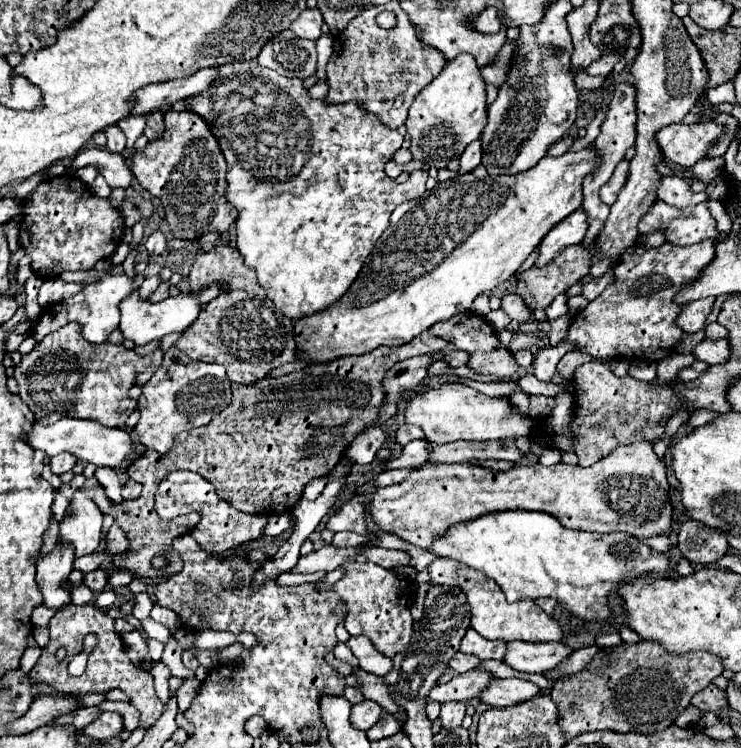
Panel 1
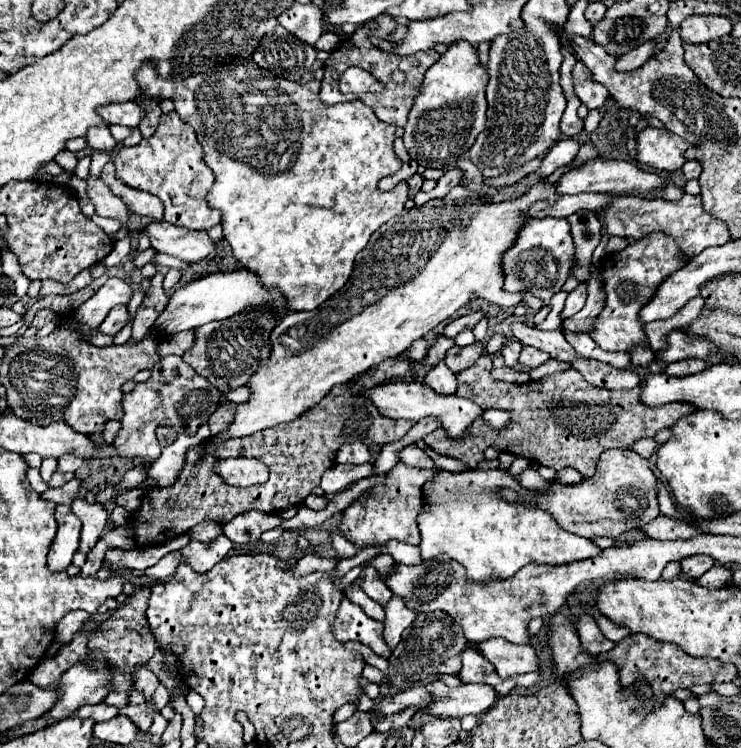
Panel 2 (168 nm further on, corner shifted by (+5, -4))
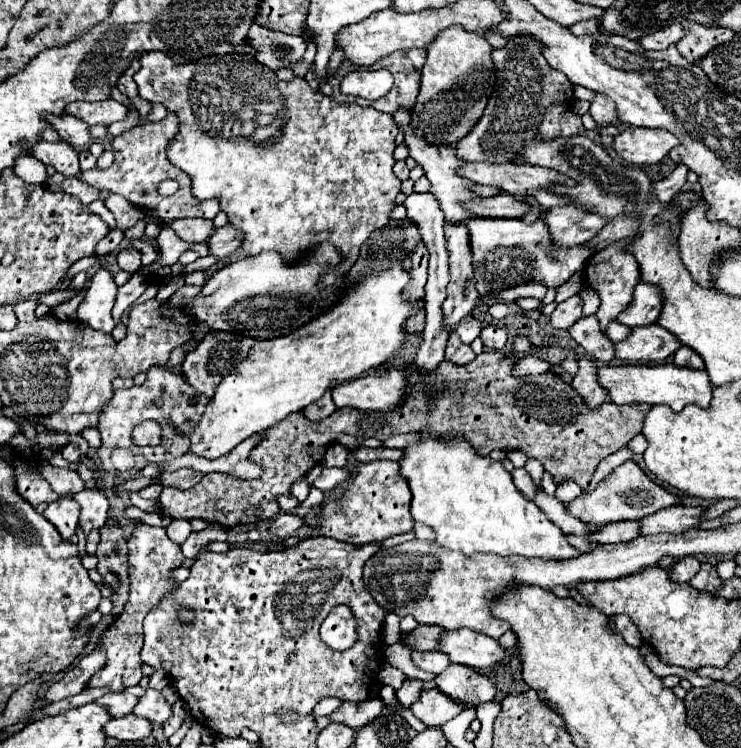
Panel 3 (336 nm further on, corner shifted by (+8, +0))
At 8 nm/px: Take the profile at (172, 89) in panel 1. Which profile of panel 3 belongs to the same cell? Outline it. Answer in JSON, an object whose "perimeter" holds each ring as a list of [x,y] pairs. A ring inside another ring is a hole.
{"perimeter":[[[101,100],[101,102],[73,102],[65,106],[65,114],[75,116],[87,124],[103,124],[109,126],[113,122],[127,118],[127,108],[115,100]]]}

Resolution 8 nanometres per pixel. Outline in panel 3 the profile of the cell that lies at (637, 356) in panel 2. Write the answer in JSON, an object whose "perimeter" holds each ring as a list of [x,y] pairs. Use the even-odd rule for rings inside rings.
{"perimeter":[[[595,316],[589,318],[581,318],[579,322],[575,322],[569,330],[571,338],[587,352],[591,354],[595,360],[599,362],[609,362],[615,358],[615,350],[613,350],[613,342],[603,334],[603,330],[599,328],[599,320]]]}

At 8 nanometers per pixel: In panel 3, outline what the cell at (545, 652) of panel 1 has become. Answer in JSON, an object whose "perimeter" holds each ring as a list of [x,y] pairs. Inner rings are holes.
{"perimeter":[[[469,628],[445,630],[439,638],[437,652],[447,654],[453,664],[469,668],[489,668],[505,656],[505,650],[499,648],[497,640]]]}

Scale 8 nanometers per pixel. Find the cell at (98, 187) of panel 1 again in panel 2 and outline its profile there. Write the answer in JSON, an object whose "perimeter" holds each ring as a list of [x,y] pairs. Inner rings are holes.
{"perimeter":[[[94,152],[94,154],[92,154],[90,176],[92,176],[92,178],[100,178],[100,172],[102,172],[102,168],[106,166],[108,160],[110,160],[110,154],[108,154],[108,152]]]}

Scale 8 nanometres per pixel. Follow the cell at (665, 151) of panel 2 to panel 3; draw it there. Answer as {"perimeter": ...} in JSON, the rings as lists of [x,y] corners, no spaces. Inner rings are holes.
{"perimeter":[[[627,128],[613,138],[613,150],[629,164],[657,164],[679,140],[661,128]]]}

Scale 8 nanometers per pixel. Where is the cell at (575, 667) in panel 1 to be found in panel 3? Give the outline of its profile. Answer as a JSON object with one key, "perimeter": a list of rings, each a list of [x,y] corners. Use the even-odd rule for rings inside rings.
{"perimeter":[[[449,664],[445,672],[435,676],[435,686],[449,696],[451,700],[463,706],[477,706],[481,702],[489,702],[495,698],[497,688],[487,678],[469,670],[469,666],[453,666]]]}

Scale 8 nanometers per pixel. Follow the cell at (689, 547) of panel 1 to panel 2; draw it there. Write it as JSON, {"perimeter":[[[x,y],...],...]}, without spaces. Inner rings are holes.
{"perimeter":[[[696,554],[696,556],[688,556],[688,558],[680,560],[680,566],[688,578],[696,580],[714,566],[714,558],[712,556],[708,558],[708,554]]]}

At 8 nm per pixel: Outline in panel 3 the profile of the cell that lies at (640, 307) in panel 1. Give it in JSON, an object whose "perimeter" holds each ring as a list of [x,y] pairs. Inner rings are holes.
{"perimeter":[[[617,242],[613,246],[607,246],[605,250],[593,254],[593,258],[589,260],[585,274],[587,274],[587,284],[599,294],[601,298],[601,306],[597,310],[597,318],[601,322],[601,328],[605,330],[609,320],[615,320],[631,302],[633,298],[633,288],[639,284],[639,266],[635,262],[635,258],[623,250],[625,242]]]}

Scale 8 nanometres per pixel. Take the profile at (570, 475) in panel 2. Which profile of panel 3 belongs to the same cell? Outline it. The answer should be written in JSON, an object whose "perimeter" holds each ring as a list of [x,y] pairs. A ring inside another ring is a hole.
{"perimeter":[[[561,482],[561,486],[557,486],[557,494],[555,494],[563,504],[573,502],[575,498],[581,496],[581,488],[575,482]]]}

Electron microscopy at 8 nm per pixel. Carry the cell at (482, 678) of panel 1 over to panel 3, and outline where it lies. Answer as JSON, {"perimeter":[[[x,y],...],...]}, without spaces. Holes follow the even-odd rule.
{"perimeter":[[[369,698],[365,702],[343,702],[329,718],[331,722],[337,722],[337,724],[345,724],[349,726],[351,730],[357,730],[365,724],[369,724],[373,718],[377,718],[383,710],[383,700],[379,698]]]}

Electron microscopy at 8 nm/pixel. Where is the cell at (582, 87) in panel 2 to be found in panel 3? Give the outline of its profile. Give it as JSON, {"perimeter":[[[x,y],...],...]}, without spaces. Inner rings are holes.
{"perimeter":[[[595,94],[595,100],[591,102],[591,110],[589,112],[591,112],[593,120],[601,128],[617,120],[617,106],[615,106],[615,102],[609,100],[609,98],[605,98],[603,94]]]}

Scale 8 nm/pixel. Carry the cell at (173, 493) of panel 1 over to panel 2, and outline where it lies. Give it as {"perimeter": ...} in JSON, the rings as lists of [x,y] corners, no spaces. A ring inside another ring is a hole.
{"perimeter":[[[204,520],[204,522],[196,524],[196,526],[188,532],[190,540],[196,540],[196,542],[206,544],[206,546],[212,544],[220,534],[222,534],[222,524],[212,522],[212,520]]]}

